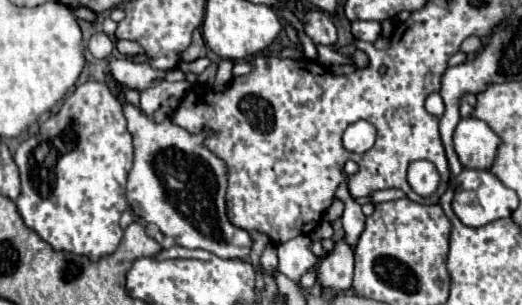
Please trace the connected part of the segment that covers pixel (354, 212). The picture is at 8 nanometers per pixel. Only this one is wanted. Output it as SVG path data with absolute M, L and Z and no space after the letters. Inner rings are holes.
M342 185L338 189L338 197L344 201L344 213L342 213L342 227L344 227L344 235L346 235L346 243L350 243L350 247L354 247L354 243L358 243L358 235L362 235L364 231L364 213L362 207L348 195L346 185Z

